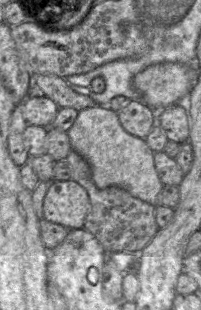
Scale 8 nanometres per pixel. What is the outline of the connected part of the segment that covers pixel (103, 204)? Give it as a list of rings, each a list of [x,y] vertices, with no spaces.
[[[73,149],[66,160],[71,168],[72,180],[87,191],[90,199],[91,206],[84,228],[95,236],[107,253],[140,254],[160,229],[155,219],[156,207],[132,196],[119,187],[99,189],[93,182],[89,164]]]

